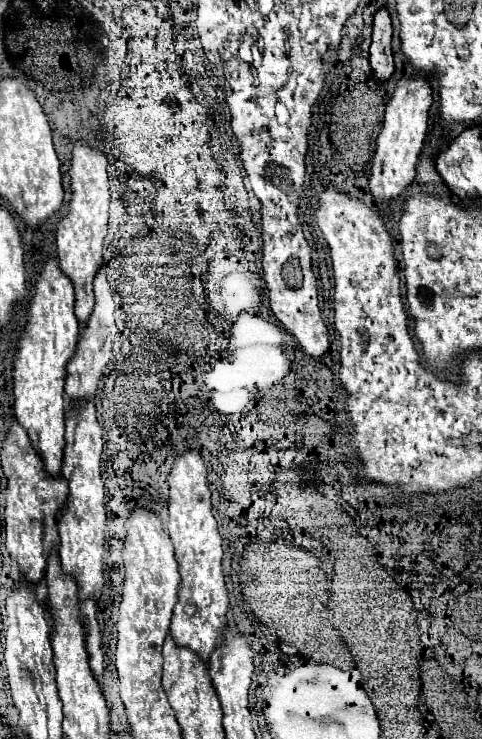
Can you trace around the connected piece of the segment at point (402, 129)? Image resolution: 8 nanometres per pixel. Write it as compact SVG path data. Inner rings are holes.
M423 78L401 80L385 108L383 130L377 138L377 150L373 156L373 168L369 188L375 202L389 202L399 198L415 180L417 160L427 136L427 112L431 106L431 88Z

